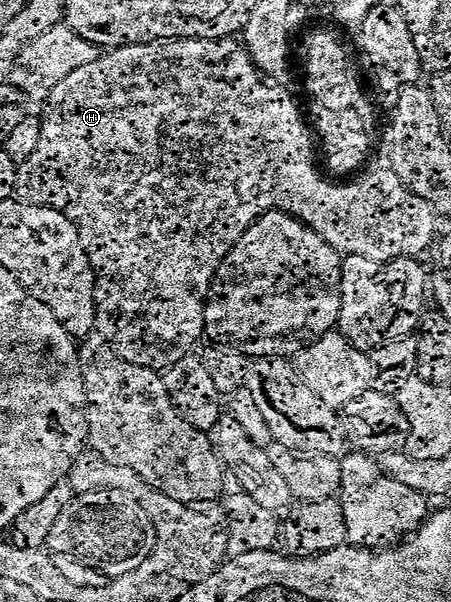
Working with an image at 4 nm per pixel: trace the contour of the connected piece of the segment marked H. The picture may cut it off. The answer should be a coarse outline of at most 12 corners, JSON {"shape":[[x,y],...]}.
{"shape":[[236,37],[118,46],[51,92],[16,197],[63,212],[96,333],[164,372],[281,210],[420,259],[392,169],[332,186]]}

